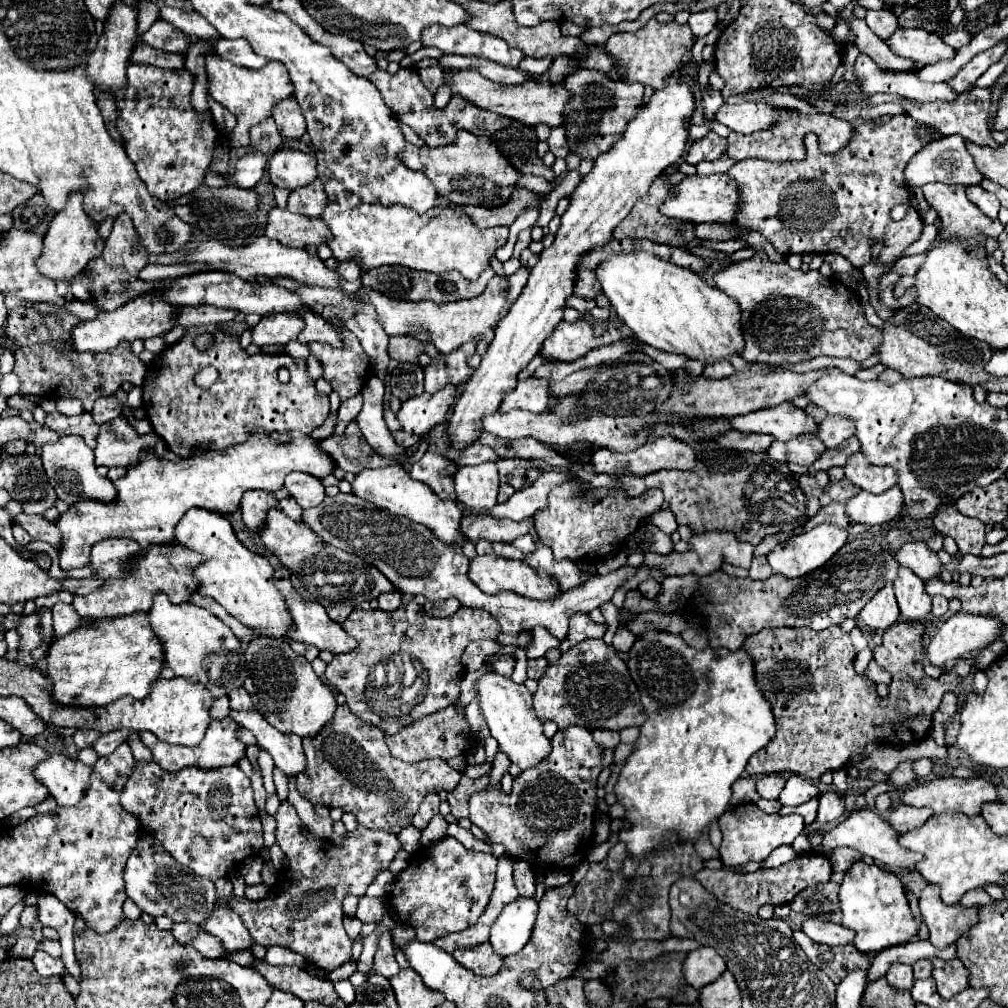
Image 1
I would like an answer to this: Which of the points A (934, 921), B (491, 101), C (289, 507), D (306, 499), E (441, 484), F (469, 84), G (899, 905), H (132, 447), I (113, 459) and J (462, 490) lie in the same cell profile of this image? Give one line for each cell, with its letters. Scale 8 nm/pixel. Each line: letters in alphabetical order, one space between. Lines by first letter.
A
B F
C
D
E
G
H I
J

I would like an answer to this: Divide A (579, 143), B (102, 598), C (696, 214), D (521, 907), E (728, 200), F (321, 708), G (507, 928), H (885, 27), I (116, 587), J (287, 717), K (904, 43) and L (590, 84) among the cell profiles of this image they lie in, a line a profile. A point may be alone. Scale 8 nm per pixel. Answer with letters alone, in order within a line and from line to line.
A L
B I
C E
D G
F J
H
K

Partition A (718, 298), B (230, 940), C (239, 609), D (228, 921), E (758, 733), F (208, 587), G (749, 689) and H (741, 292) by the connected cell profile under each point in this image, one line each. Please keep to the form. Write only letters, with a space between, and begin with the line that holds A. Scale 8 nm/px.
A
B D
C F
E G
H

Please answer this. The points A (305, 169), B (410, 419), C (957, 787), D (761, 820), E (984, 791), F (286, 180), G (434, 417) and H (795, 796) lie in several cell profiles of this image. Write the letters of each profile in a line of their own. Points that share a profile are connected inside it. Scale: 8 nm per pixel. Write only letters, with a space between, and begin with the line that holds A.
A F
B G
C E
D
H

